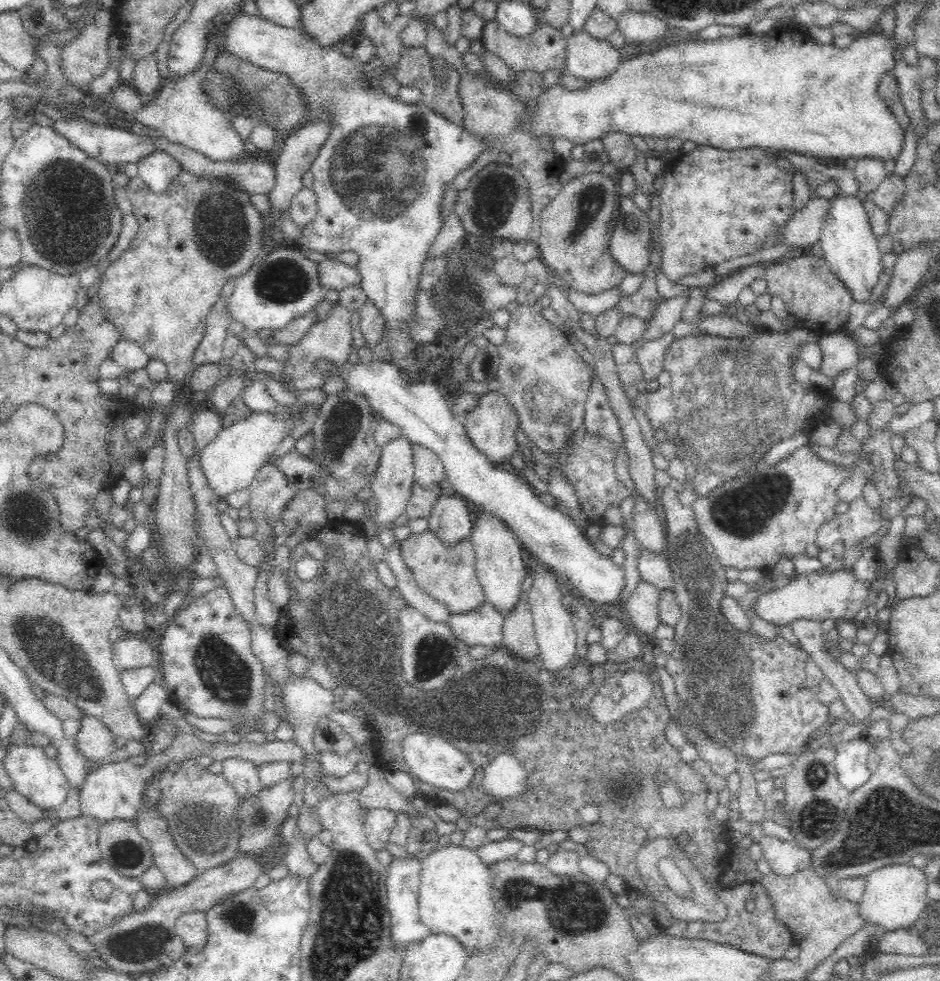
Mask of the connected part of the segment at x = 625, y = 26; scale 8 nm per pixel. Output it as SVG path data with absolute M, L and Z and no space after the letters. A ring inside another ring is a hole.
M626 10L617 22L625 44L644 44L644 42L662 42L668 36L668 26L660 18L651 14L640 14Z

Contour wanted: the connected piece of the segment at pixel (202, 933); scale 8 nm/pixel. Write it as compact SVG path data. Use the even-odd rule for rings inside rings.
M197 911L182 914L175 923L175 931L187 948L198 952L208 946L211 936L205 914Z

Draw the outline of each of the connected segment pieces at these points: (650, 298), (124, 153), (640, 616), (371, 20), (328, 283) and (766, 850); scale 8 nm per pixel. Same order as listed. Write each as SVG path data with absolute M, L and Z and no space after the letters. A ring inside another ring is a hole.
M644 284L634 294L620 298L616 306L622 309L622 313L638 316L649 324L658 314L658 306L664 301L665 299L658 293L654 284Z
M62 118L54 120L52 128L58 133L64 135L72 145L76 145L90 157L98 159L101 163L109 167L122 167L127 163L137 163L141 158L146 158L152 152L159 152L160 147L156 145L156 139L152 133L134 133L126 128L116 128L116 126L95 125L84 119L76 120Z
M640 579L627 598L625 612L634 628L642 634L654 634L659 619L659 596L661 590Z
M379 11L368 12L361 17L362 32L366 39L374 45L375 56L381 60L381 64L385 68L392 70L394 66L398 66L398 60L400 60L404 48L402 39L400 39L402 30L405 30L410 22L413 22L413 14L399 14L389 26L382 23Z
M328 256L315 265L319 285L325 290L340 291L346 286L349 287L361 282L357 267L346 265L335 257Z
M762 833L758 844L762 848L762 859L778 876L790 877L811 867L811 855L808 849L765 833Z

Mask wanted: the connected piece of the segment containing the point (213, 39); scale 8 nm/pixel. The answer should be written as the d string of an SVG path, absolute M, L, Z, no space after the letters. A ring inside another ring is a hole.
M228 14L228 16L214 18L203 63L198 70L194 71L194 74L176 80L176 84L167 82L161 86L154 94L154 99L130 117L133 122L156 129L166 140L177 145L187 146L214 162L238 161L247 156L244 150L244 141L236 132L236 127L225 116L225 113L210 101L211 96L206 93L204 81L202 81L208 69L213 66L220 47L223 46L219 37L232 16Z

